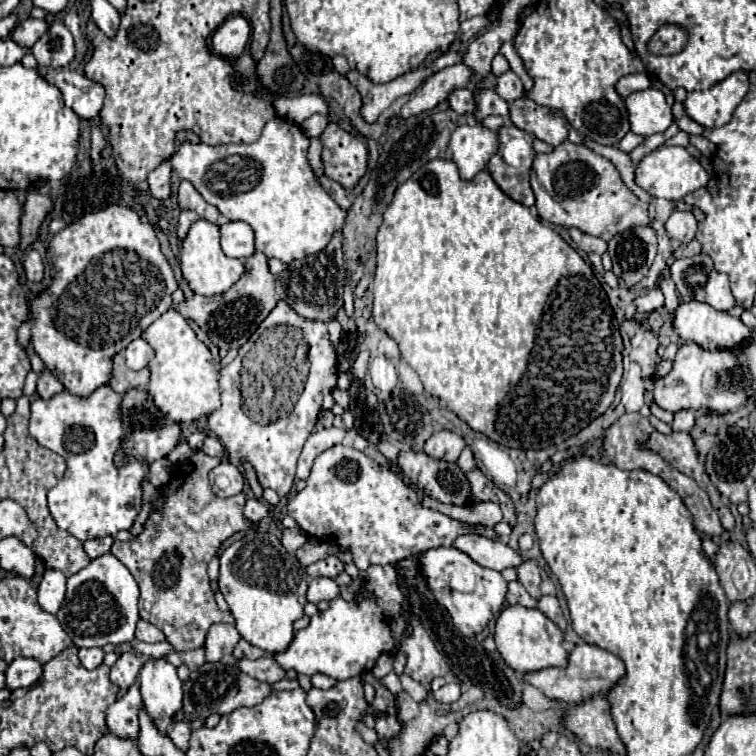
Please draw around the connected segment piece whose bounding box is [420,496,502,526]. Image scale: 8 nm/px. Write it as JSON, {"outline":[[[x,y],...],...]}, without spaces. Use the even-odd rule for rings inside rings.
{"outline":[[[420,496],[420,504],[432,510],[438,510],[450,518],[468,522],[468,524],[486,524],[486,526],[494,526],[498,522],[502,522],[502,510],[498,504],[494,502],[480,502],[474,506],[466,506],[466,508],[458,508],[458,506],[446,506],[440,504],[438,500],[430,498],[430,496]]]}

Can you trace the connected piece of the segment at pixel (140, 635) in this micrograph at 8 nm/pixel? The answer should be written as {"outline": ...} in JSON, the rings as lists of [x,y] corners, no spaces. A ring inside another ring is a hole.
{"outline":[[[142,618],[138,620],[138,626],[136,626],[136,638],[142,640],[142,642],[162,642],[166,640],[164,634],[150,622],[144,622]]]}

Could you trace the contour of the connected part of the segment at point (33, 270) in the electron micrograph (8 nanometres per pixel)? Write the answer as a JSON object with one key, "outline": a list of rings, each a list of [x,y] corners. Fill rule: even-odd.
{"outline":[[[30,250],[26,254],[26,260],[24,260],[24,270],[26,270],[26,276],[28,280],[34,280],[34,282],[40,282],[44,278],[44,264],[42,264],[42,258],[36,250]]]}

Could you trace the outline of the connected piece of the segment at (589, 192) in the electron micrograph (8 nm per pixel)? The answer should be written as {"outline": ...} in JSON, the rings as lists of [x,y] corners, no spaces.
{"outline":[[[564,140],[552,152],[536,154],[534,164],[536,180],[542,186],[552,202],[542,202],[542,194],[538,194],[538,214],[540,218],[560,224],[566,228],[580,228],[586,234],[600,236],[606,242],[616,234],[634,228],[634,226],[650,226],[648,204],[644,204],[620,178],[616,166],[604,156],[596,154],[584,144],[572,144]]]}

